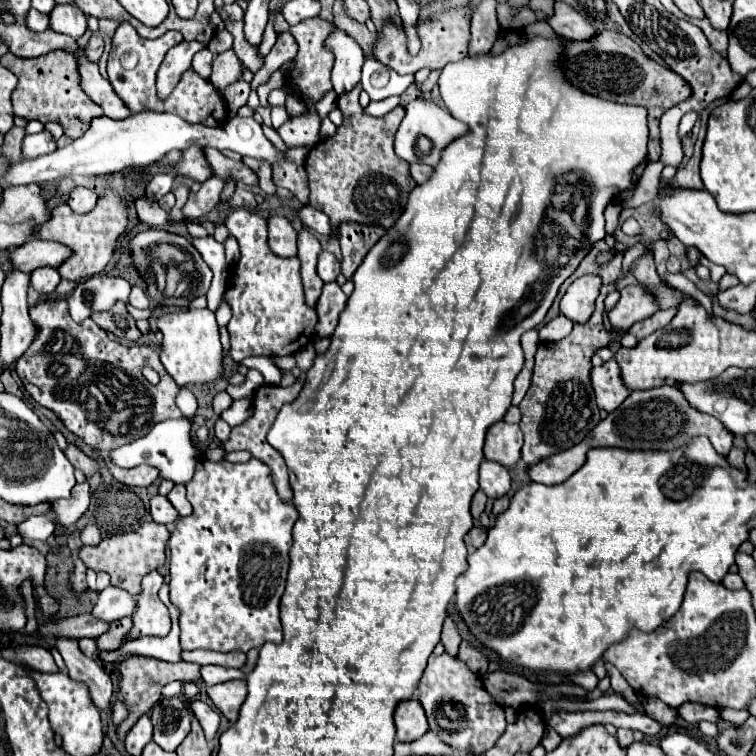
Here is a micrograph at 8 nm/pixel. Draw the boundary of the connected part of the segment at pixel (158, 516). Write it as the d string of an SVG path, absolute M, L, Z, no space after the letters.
M156 494L150 500L150 514L152 514L152 520L158 524L172 524L178 518L176 508L172 508L172 504L162 494Z

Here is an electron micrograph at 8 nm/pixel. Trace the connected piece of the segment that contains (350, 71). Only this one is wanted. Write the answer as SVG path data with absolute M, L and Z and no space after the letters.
M336 26L332 34L328 34L326 48L336 58L334 68L332 68L332 86L334 86L334 92L340 96L342 92L352 90L356 82L360 80L364 52L360 44L346 30L336 28Z

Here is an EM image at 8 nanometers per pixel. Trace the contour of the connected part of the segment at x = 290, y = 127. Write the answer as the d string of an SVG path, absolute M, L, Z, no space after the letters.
M308 110L302 118L288 118L288 122L278 128L278 134L290 148L314 146L320 142L320 118Z

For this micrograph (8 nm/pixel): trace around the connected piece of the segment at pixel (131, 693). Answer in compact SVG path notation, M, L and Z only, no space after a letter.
M130 656L118 664L120 670L120 696L124 704L130 708L130 716L118 726L118 736L124 738L126 732L132 728L132 724L146 714L160 698L162 698L162 688L172 682L172 680L182 680L182 682L200 682L200 666L192 662L162 662L156 658L146 658L146 656Z

